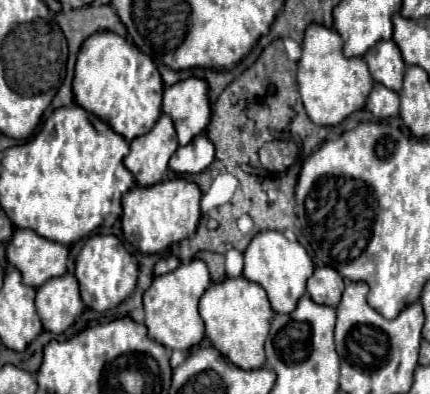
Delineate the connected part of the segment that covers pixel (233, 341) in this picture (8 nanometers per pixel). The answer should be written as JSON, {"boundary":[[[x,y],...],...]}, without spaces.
{"boundary":[[[229,277],[221,283],[213,283],[199,299],[199,313],[205,321],[205,335],[211,339],[213,347],[231,359],[237,367],[255,369],[265,365],[265,337],[269,333],[269,323],[273,319],[273,309],[267,299],[265,289],[241,277]]]}

